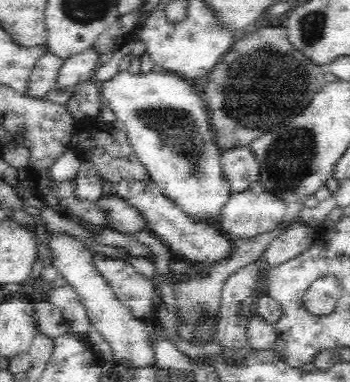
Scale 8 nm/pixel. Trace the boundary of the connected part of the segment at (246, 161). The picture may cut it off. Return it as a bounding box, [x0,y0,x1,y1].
[221,147,259,192]

